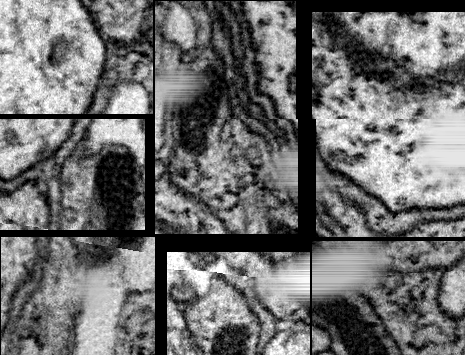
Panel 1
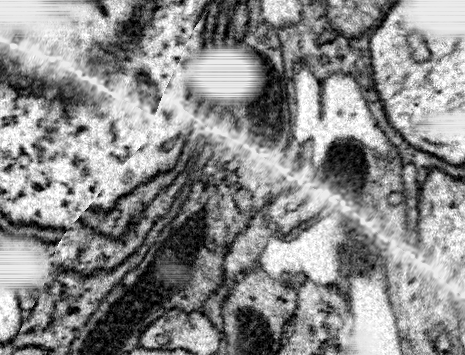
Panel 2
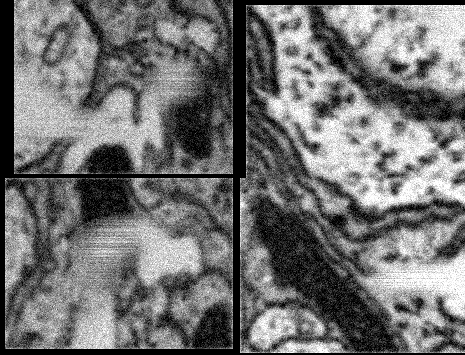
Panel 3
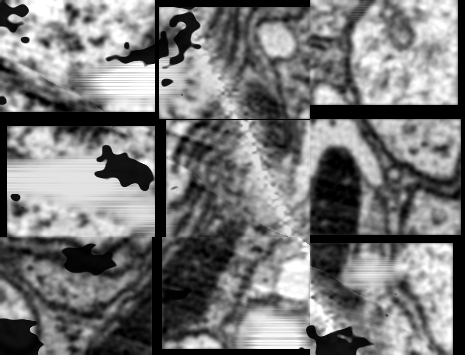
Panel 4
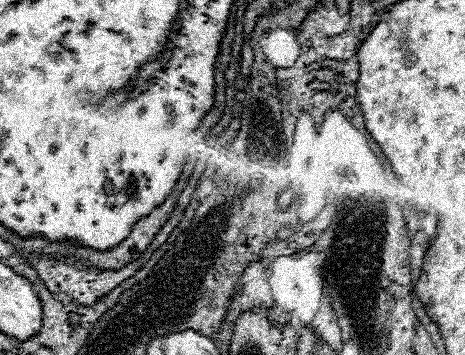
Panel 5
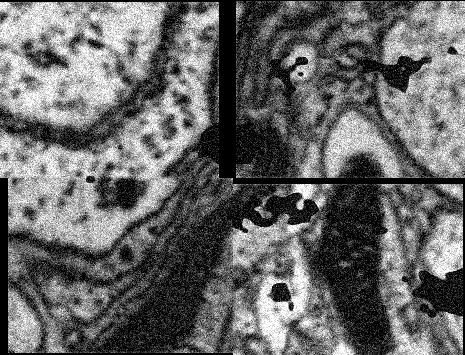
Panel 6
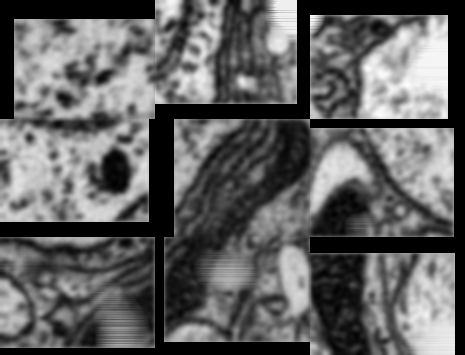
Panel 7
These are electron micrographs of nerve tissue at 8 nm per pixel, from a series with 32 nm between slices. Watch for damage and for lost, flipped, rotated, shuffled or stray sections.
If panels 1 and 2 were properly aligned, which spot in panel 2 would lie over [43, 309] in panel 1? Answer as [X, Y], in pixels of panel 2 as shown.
[431, 298]

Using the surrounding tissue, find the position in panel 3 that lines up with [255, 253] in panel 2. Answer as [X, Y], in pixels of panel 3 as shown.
[211, 245]

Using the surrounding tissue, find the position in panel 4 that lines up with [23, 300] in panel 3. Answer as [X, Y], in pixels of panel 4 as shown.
[408, 302]

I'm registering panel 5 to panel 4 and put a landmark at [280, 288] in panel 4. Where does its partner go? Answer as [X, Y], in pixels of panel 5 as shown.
[273, 287]

